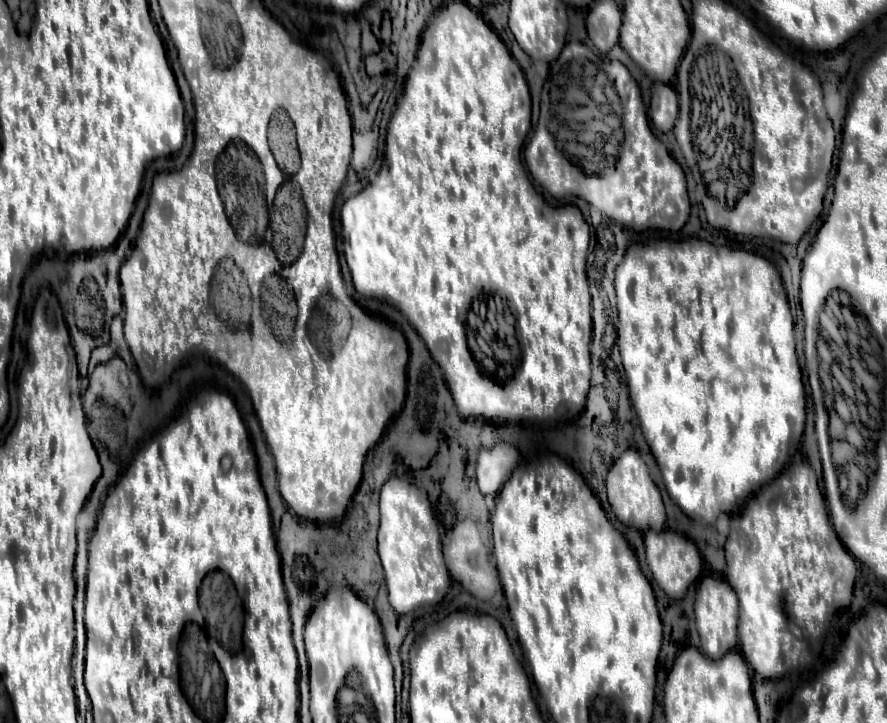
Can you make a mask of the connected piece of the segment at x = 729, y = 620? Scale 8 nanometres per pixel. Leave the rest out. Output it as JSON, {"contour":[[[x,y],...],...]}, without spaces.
{"contour":[[[712,576],[704,578],[700,582],[698,594],[696,594],[696,604],[694,604],[694,614],[696,614],[696,628],[700,636],[700,648],[702,654],[708,656],[710,660],[720,660],[724,654],[736,650],[738,644],[738,600],[732,588],[724,580],[714,580]]]}

